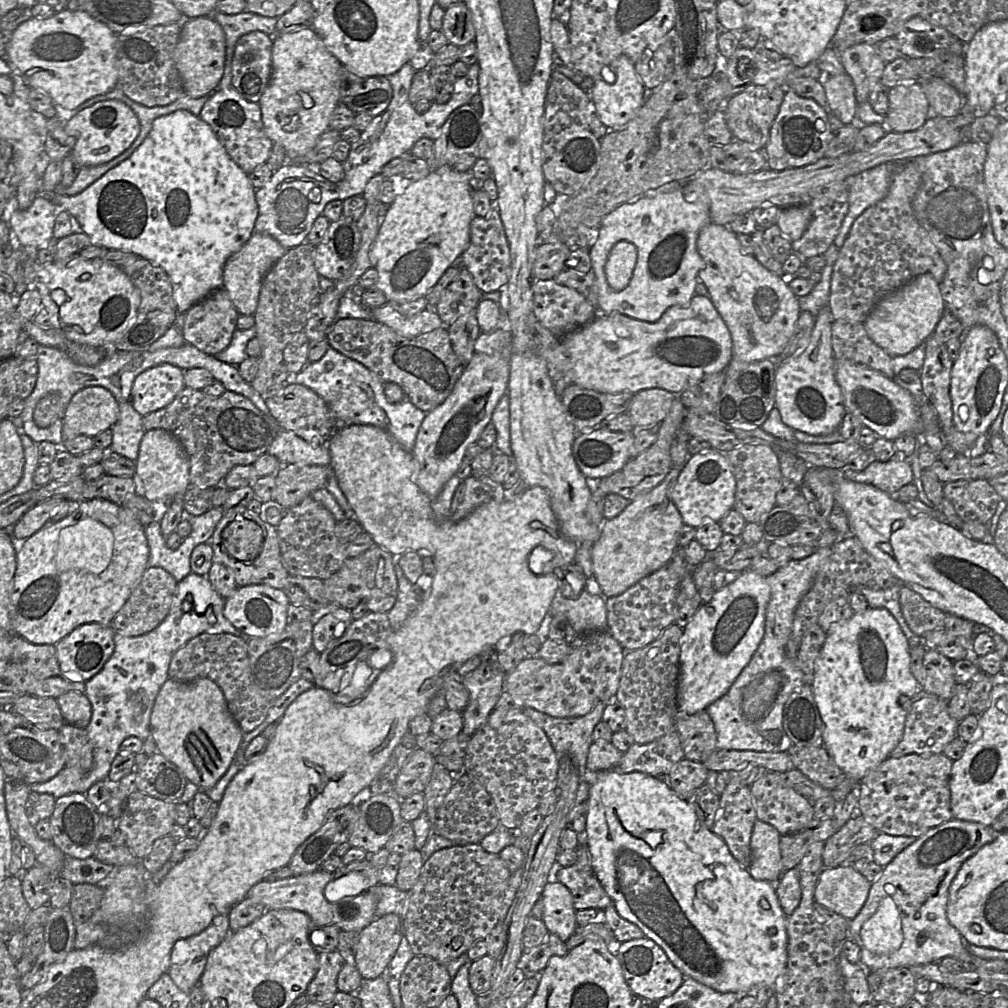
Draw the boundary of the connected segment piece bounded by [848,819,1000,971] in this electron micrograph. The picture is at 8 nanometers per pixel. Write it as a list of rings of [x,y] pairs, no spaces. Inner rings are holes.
[[[951,819],[935,828],[932,828],[917,838],[912,844],[906,847],[903,851],[897,854],[893,860],[883,868],[881,875],[871,883],[867,900],[862,909],[855,918],[849,921],[848,924],[848,939],[854,941],[861,952],[861,964],[869,971],[875,971],[884,968],[909,968],[915,965],[923,965],[929,963],[939,963],[946,957],[953,957],[962,962],[962,964],[970,964],[973,959],[968,950],[962,945],[962,936],[947,920],[946,908],[948,901],[949,886],[956,875],[961,865],[975,853],[977,853],[983,846],[993,842],[998,836],[999,832],[992,829],[992,826],[985,826],[979,823]]]

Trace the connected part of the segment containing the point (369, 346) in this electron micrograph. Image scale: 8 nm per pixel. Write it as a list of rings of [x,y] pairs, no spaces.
[[[337,318],[326,340],[330,347],[363,364],[383,382],[398,384],[407,399],[425,413],[449,397],[466,366],[452,348],[447,326],[415,337],[403,337],[375,320]]]

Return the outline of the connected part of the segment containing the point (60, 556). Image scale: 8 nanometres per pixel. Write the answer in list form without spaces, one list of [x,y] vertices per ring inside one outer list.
[[[92,518],[80,520],[60,532],[56,566],[100,573],[110,563],[113,545],[111,529]]]

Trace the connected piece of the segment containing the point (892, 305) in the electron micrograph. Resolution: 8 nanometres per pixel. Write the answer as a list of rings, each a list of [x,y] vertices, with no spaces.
[[[923,273],[884,296],[863,324],[871,340],[893,357],[905,355],[925,343],[934,333],[944,311],[945,303],[940,284],[930,273]]]

